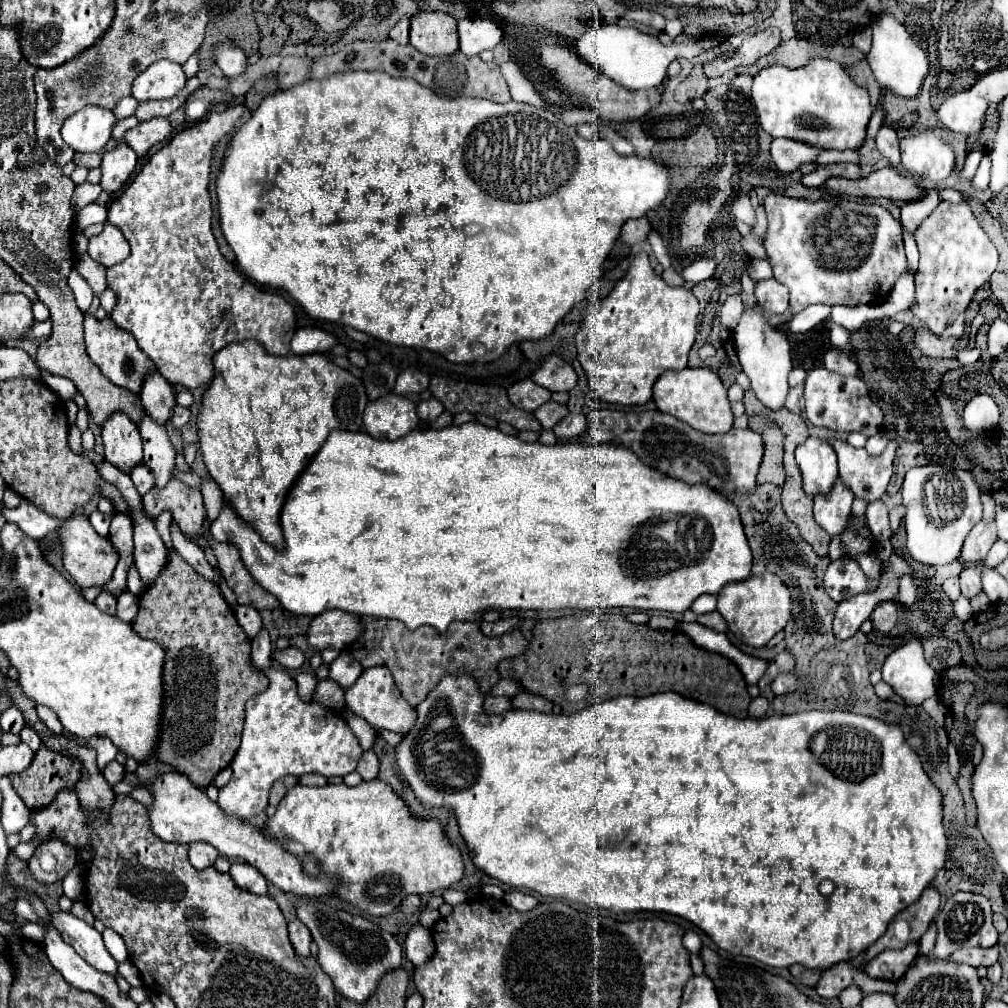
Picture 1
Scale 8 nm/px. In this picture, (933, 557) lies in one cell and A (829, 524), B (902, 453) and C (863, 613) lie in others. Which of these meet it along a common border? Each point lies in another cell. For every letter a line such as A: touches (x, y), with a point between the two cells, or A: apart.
A: apart
B: touches (905, 476)
C: apart

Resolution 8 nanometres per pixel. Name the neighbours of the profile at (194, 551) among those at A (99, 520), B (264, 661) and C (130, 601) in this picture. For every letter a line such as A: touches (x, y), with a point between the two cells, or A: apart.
A: apart
B: apart
C: apart

